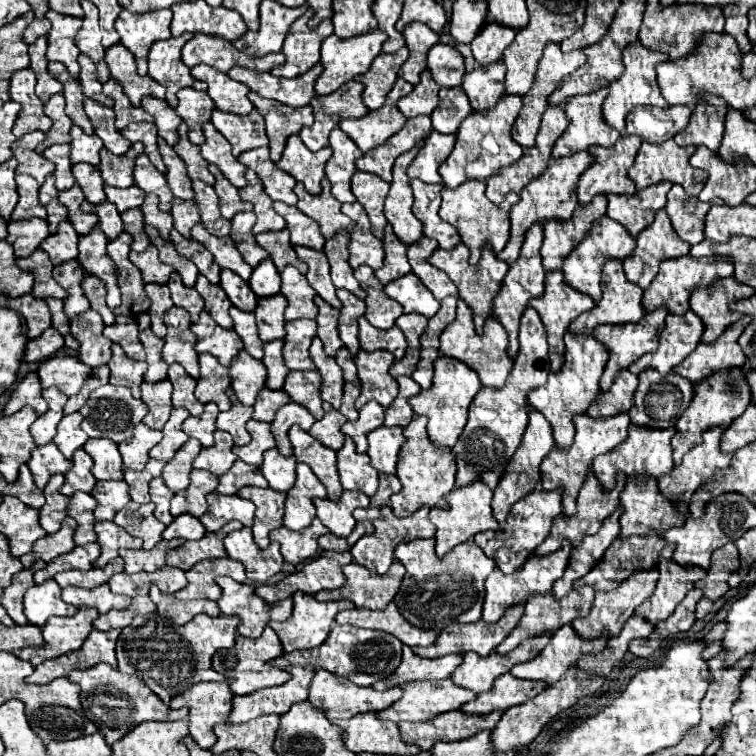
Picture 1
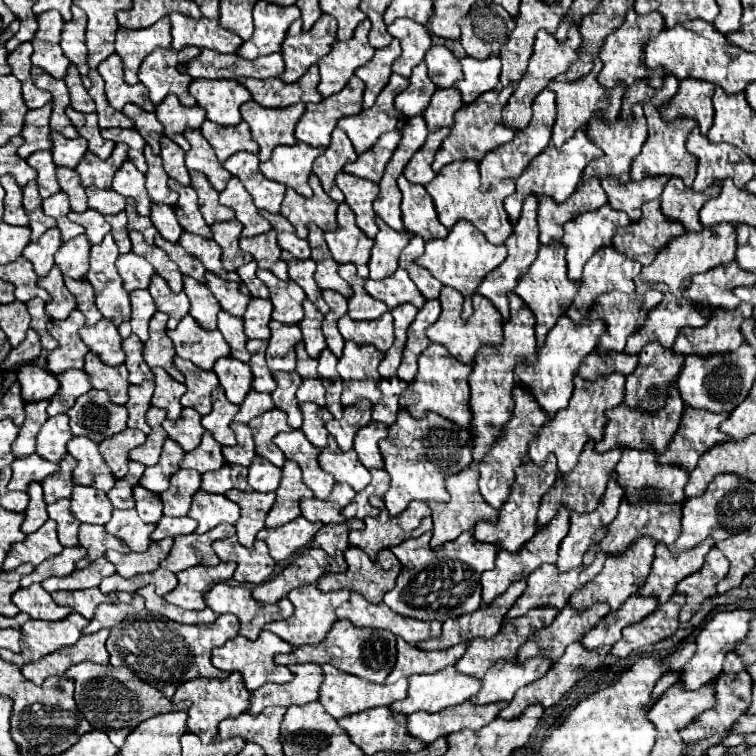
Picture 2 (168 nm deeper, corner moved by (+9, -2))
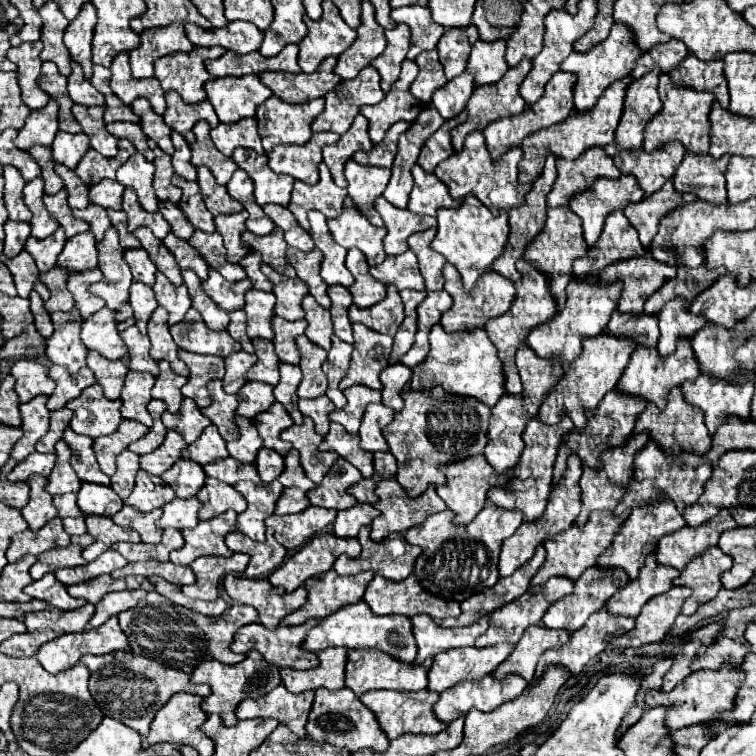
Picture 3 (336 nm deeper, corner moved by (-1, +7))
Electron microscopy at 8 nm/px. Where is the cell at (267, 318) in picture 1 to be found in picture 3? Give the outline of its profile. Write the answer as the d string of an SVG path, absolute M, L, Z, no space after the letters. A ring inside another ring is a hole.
M254 288L248 290L244 312L248 316L248 320L246 320L248 336L272 340L274 330L270 326L270 318L274 316L274 294L260 292L260 290L254 290Z

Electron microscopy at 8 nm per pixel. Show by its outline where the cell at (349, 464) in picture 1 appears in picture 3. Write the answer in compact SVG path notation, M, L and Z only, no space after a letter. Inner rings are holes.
M330 424L330 432L326 434L326 438L320 444L320 450L334 450L338 452L342 458L346 458L352 466L356 466L364 478L370 478L374 472L372 466L372 454L364 452L360 446L360 438L358 434L348 434L344 430L344 426L340 424Z

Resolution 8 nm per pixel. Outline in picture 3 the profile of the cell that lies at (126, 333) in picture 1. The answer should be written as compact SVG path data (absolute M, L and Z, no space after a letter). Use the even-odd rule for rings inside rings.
M102 308L102 310L94 312L90 318L82 320L80 338L88 350L96 350L98 354L102 354L108 360L118 360L126 354L126 344L122 342L120 334L116 330L114 314L110 314L110 310L106 310L106 308Z

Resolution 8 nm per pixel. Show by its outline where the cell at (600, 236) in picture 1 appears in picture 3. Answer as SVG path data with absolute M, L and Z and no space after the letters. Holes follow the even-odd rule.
M622 174L620 178L596 178L590 188L574 194L570 208L580 216L584 226L584 240L594 246L598 234L602 232L602 222L606 214L618 208L626 208L630 202L640 202L644 190L632 174Z

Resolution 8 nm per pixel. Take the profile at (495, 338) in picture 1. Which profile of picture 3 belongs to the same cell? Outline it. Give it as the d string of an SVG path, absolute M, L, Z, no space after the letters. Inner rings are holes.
M446 264L444 266L444 290L452 296L454 304L450 306L450 310L446 310L442 314L442 328L446 332L462 332L462 330L472 330L472 328L480 328L484 326L484 322L488 318L494 318L494 316L502 316L502 312L506 312L514 300L514 294L516 294L516 284L504 276L500 276L498 272L490 270L490 272L484 272L480 278L478 278L478 284L466 292L464 286L462 286L462 280L460 280L460 274L458 270L452 266L452 264Z

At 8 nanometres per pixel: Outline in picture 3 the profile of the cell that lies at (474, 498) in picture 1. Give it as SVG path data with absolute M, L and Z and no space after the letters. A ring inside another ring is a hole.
M484 454L478 456L470 456L452 464L444 464L440 466L442 474L446 476L446 484L444 486L436 486L438 496L448 504L450 510L456 512L456 522L458 524L468 524L476 518L476 514L486 506L486 492L492 486L506 486L510 480L510 474L498 474L496 470L492 470L492 466L486 462Z

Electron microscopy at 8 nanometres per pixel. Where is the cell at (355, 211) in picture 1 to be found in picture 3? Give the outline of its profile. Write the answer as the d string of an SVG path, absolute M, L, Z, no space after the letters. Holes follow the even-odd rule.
M350 198L344 200L342 214L334 220L328 220L328 228L340 246L362 250L370 266L376 266L386 258L386 252L382 246L386 228L372 226Z

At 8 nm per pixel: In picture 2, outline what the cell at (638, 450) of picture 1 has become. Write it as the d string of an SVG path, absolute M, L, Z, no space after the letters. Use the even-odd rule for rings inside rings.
M672 391L672 399L668 399L668 407L664 407L664 411L656 411L656 415L644 415L644 411L628 411L628 407L620 405L616 407L616 411L612 411L612 423L608 423L604 431L604 439L594 445L594 451L606 453L610 449L620 447L620 449L638 449L638 451L652 449L656 455L662 455L672 439L672 433L676 433L680 425L682 411L684 411L684 403L678 391Z

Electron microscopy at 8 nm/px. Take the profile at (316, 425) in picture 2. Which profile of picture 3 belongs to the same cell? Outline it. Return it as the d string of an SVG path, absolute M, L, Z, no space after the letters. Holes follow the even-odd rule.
M320 396L320 398L312 398L312 400L300 400L298 402L298 410L304 414L304 416L310 416L316 424L316 432L320 436L326 436L328 434L328 424L330 424L330 418L328 414L334 410L334 404L330 402L330 398L326 396Z

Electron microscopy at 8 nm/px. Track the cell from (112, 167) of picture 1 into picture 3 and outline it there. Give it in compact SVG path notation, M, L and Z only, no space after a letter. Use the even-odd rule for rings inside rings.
M120 140L120 148L118 154L114 158L104 158L102 154L98 154L96 150L88 150L82 160L78 162L78 168L74 170L78 178L82 178L82 182L86 184L96 184L104 178L116 178L116 170L134 154L134 146L132 142Z

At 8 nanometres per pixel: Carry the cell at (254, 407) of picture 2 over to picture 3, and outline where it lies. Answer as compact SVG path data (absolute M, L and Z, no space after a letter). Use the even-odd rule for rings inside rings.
M246 382L238 390L238 408L236 414L244 418L254 418L260 412L266 412L274 404L274 394L268 384Z

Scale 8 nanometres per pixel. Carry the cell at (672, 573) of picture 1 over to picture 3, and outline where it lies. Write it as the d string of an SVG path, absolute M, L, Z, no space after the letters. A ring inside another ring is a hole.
M722 508L714 518L706 520L698 528L684 526L682 530L676 530L658 542L658 562L674 566L676 570L682 570L686 562L702 554L702 550L710 548L712 544L718 544L718 538L724 530L736 528L736 520L732 518L730 510Z

